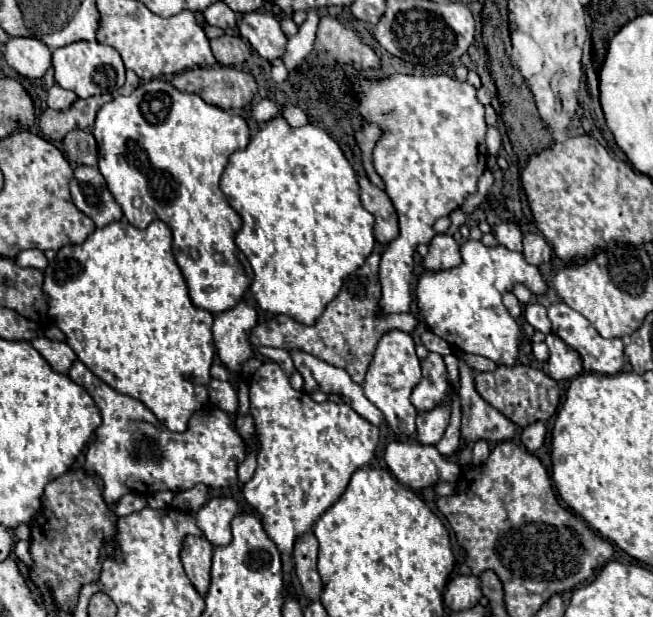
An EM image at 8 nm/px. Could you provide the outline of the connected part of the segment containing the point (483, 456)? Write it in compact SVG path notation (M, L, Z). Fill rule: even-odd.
M482 439L476 441L474 443L474 459L472 459L472 463L482 465L488 459L488 453L490 453L490 445L486 441L482 441Z

